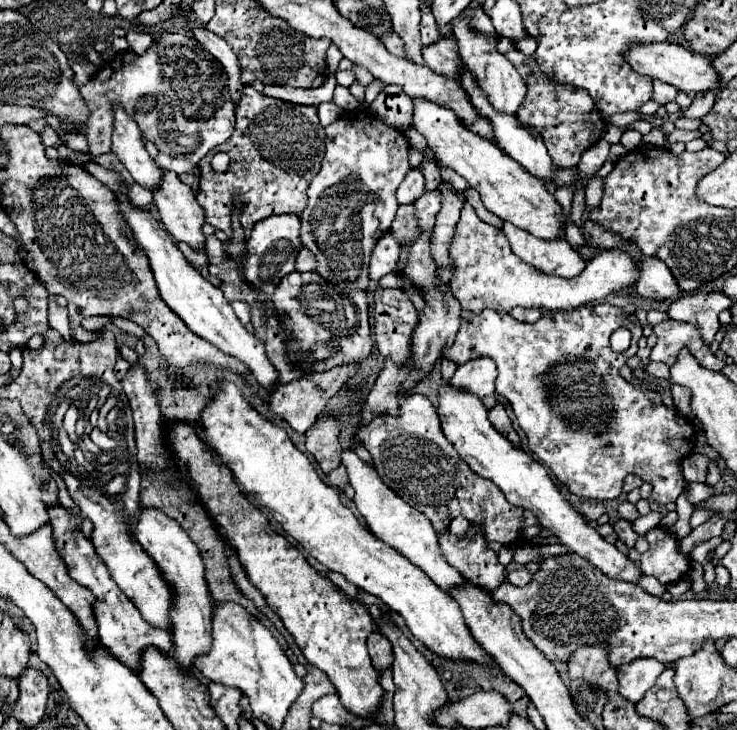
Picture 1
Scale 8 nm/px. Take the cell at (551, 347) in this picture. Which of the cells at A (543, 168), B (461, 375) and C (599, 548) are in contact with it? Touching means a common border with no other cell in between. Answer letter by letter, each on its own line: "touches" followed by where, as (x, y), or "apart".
A: apart
B: touches (494, 364)
C: touches (546, 468)

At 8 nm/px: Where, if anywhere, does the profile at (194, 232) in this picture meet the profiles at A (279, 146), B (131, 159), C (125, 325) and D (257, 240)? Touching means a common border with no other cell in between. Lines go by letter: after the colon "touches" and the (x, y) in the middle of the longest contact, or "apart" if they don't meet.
A: touches (200, 205)
B: touches (158, 181)
C: apart
D: apart

